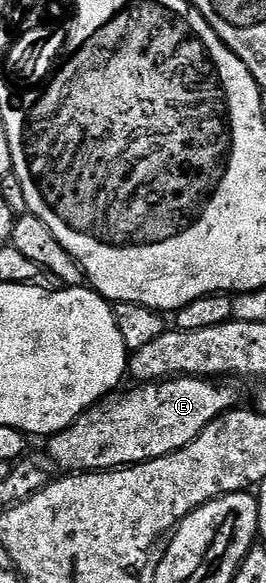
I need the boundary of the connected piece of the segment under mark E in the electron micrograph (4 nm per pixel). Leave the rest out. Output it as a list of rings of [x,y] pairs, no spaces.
[[[170,377],[133,387],[137,389],[122,397],[102,400],[62,433],[48,438],[49,457],[65,469],[61,471],[108,471],[171,455],[187,447],[219,415],[238,408],[233,385],[229,379]]]

